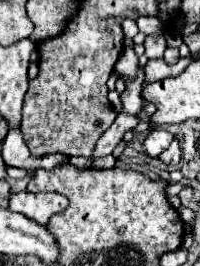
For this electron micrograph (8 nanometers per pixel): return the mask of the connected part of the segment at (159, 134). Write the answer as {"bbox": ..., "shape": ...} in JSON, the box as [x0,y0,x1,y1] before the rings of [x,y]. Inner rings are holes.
{"bbox":[144,130,174,156],"shape":[[[152,130],[148,134],[146,142],[144,142],[144,150],[150,156],[160,156],[170,146],[172,140],[174,140],[174,136],[170,132],[166,132],[166,130]]]}

